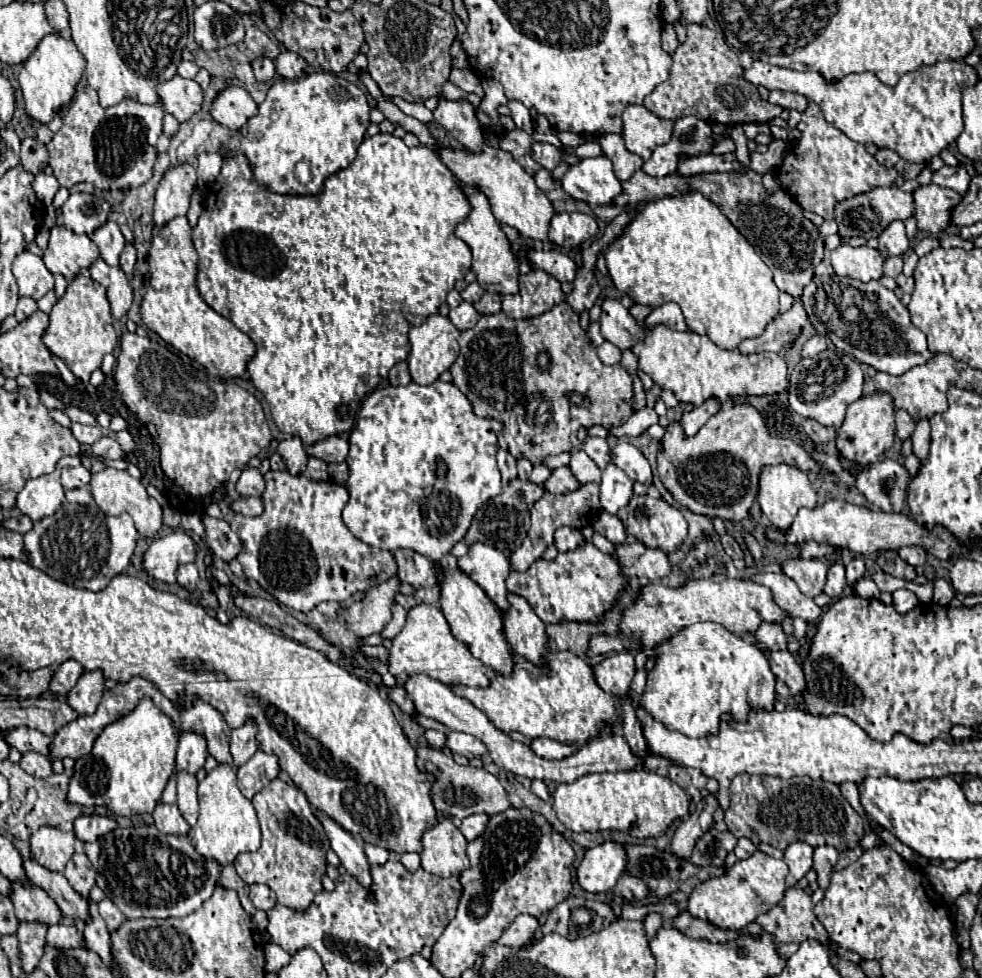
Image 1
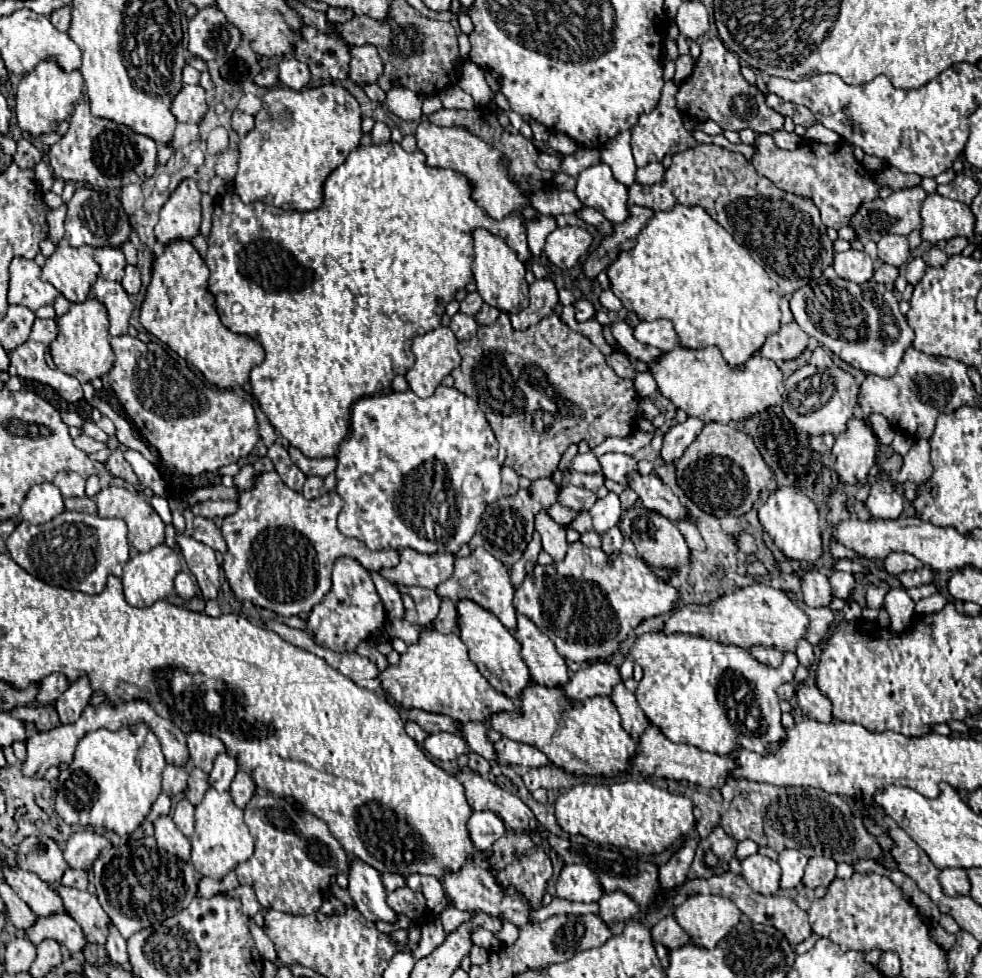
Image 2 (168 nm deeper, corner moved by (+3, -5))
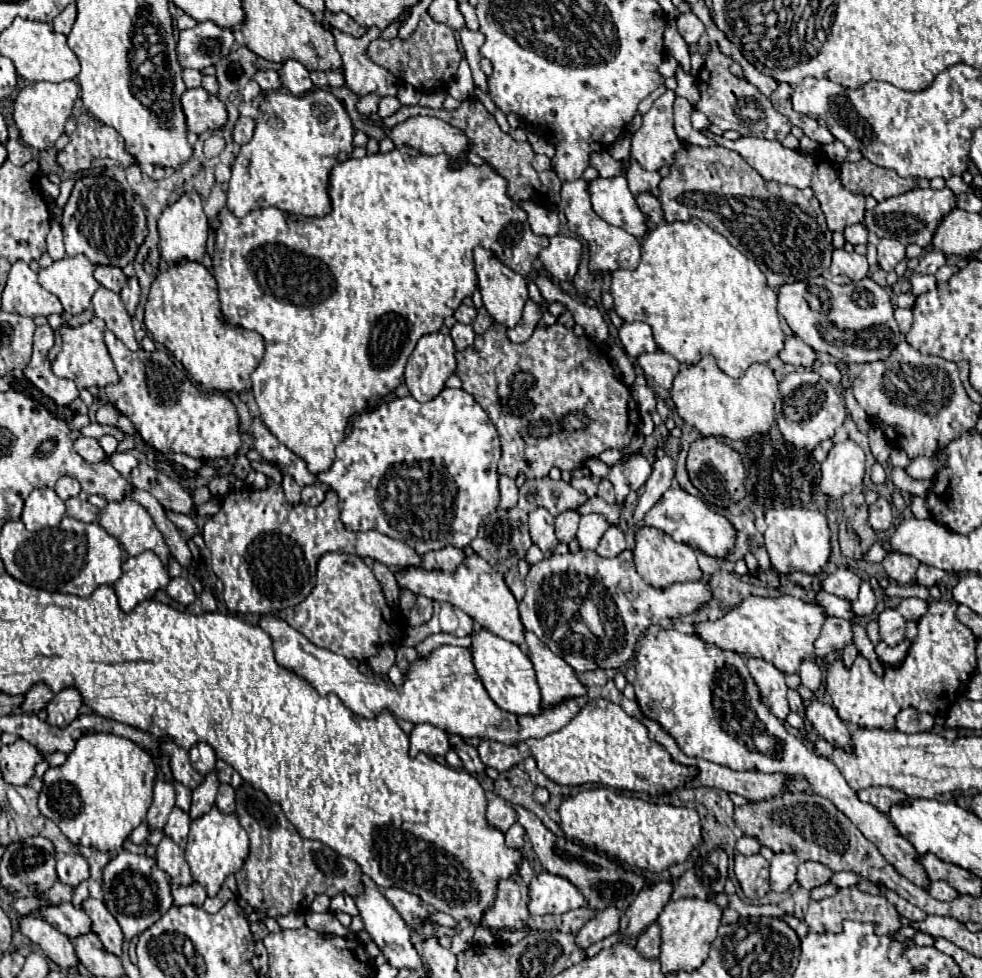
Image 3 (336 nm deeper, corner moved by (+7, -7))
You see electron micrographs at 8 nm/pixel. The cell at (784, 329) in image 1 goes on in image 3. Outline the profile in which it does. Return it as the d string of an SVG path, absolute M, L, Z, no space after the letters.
M792 334L784 340L784 350L778 354L782 358L782 362L786 364L792 364L792 366L804 366L804 368L810 368L816 360L816 352L802 342L800 336Z

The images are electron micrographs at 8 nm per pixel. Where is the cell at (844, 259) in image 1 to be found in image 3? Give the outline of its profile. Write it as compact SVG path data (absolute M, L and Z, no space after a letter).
M834 250L830 274L844 274L850 280L862 280L868 274L866 256L846 250Z

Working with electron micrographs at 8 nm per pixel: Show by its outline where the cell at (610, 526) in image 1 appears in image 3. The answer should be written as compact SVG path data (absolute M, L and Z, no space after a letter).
M610 526L606 530L606 534L602 536L598 548L596 548L596 554L598 556L604 556L604 558L614 558L618 556L620 552L626 550L626 540L624 540L624 532L616 526Z

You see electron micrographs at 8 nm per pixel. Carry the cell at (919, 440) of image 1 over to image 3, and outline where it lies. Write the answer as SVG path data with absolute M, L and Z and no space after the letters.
M916 456L906 466L906 474L914 480L932 480L938 468L940 468L938 460L928 458L928 456Z

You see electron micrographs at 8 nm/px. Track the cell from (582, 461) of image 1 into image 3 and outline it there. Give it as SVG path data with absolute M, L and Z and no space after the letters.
M582 476L582 478L572 478L570 482L578 492L586 494L586 496L594 496L596 494L596 484L592 482L590 476Z

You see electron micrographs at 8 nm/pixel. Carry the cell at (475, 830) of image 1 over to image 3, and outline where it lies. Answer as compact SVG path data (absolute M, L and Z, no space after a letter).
M496 796L492 802L488 802L486 822L490 826L498 828L500 832L506 832L516 822L516 812L512 810L512 806L506 800L502 800L500 796Z

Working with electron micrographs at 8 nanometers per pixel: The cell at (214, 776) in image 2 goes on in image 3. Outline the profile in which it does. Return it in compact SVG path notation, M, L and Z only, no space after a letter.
M216 770L204 776L202 784L200 784L198 788L194 788L194 792L192 792L190 818L202 816L202 814L206 814L206 812L212 808L212 804L216 802L218 786L220 786L220 780L218 780L218 776L216 776Z

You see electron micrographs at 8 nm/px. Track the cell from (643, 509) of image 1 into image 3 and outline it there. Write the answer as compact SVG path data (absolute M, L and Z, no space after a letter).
M638 526L634 540L636 540L636 546L634 546L632 554L634 554L636 572L648 584L654 584L656 588L666 588L674 582L686 582L686 580L694 582L702 576L696 556L694 556L694 550L684 542L676 542L670 534L658 530L658 528L652 528L652 526Z

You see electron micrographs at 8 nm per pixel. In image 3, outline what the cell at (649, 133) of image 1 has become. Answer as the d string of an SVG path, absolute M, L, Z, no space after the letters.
M666 90L644 114L642 126L632 136L630 156L644 170L670 166L674 154L680 150L680 140L674 132L674 100L676 92Z

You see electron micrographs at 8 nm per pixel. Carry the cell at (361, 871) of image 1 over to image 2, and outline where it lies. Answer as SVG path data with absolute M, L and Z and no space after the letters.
M352 860L348 880L348 892L352 894L358 912L366 920L382 920L390 924L398 920L396 912L386 904L386 888L382 886L380 874L372 866L364 864L362 860Z

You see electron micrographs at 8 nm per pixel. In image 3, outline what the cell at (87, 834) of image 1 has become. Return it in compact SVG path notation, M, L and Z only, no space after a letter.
M66 854L56 862L56 872L58 878L66 884L78 886L80 882L90 878L90 866L88 860L82 854Z

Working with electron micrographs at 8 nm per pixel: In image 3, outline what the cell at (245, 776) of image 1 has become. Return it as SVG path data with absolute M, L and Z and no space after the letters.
M220 784L218 788L218 800L216 800L216 806L224 812L224 814L232 814L234 812L234 806L236 806L236 794L234 794L234 788L230 784Z

